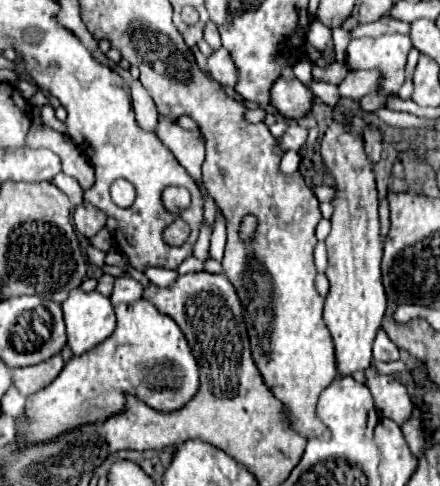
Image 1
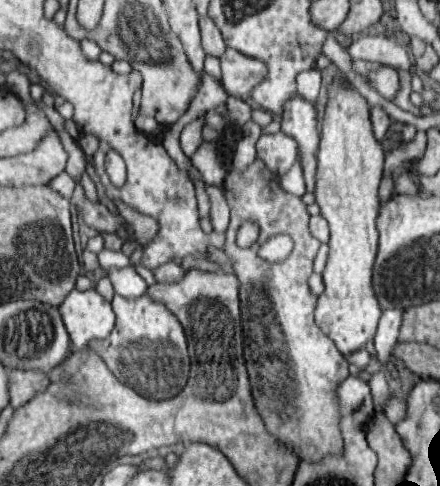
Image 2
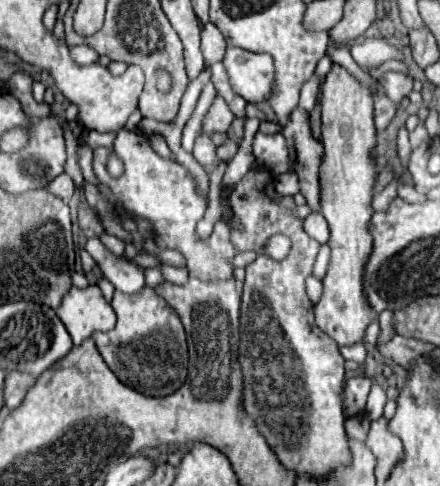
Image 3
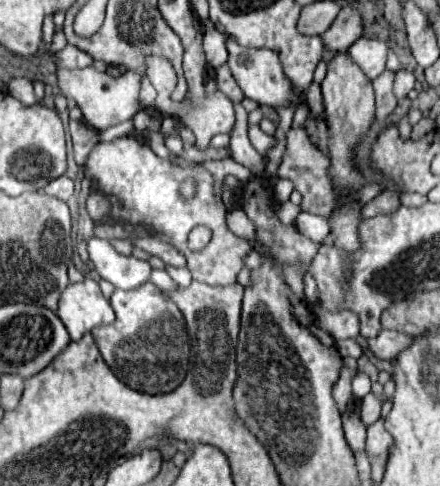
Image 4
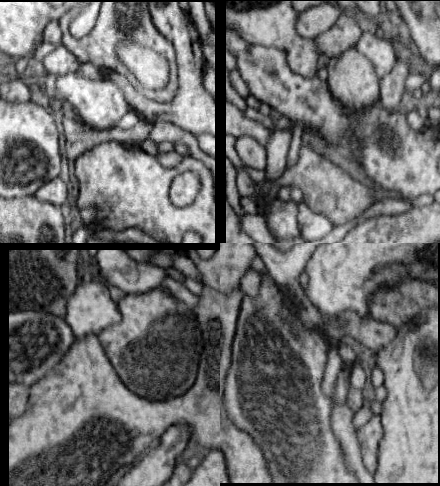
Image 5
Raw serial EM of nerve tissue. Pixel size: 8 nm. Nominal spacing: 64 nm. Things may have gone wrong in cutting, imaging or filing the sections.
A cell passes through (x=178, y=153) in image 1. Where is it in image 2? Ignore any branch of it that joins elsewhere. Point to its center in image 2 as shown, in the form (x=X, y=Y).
(x=191, y=138)

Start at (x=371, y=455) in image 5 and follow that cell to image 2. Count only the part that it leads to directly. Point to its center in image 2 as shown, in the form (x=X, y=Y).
(x=394, y=459)

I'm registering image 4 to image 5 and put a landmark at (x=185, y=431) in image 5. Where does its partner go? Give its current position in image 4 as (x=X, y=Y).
(x=176, y=425)

